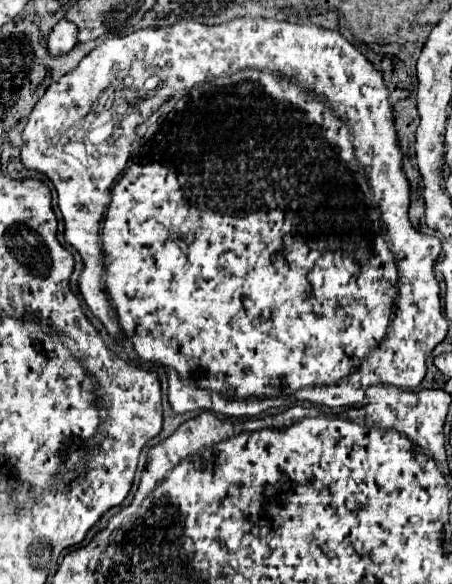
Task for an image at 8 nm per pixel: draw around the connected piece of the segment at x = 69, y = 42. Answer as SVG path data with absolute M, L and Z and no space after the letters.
M60 20L48 36L50 56L58 56L60 52L70 52L78 42L76 36L78 36L78 28L74 24L68 24L68 20Z

